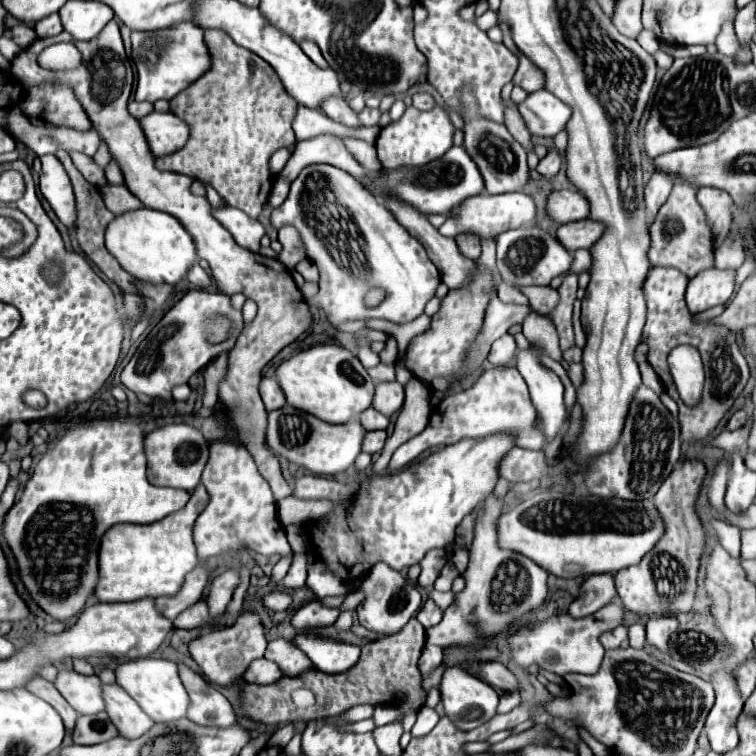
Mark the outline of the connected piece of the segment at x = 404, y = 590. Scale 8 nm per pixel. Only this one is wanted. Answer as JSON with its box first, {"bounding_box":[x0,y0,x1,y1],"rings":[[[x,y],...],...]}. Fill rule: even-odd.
{"bounding_box":[356,564,422,634],"rings":[[[376,564],[372,572],[360,582],[358,590],[364,592],[364,600],[358,604],[356,614],[364,628],[378,632],[378,634],[396,634],[400,632],[410,618],[414,618],[422,606],[422,596],[418,588],[408,582],[400,572],[388,568],[386,564]]]}

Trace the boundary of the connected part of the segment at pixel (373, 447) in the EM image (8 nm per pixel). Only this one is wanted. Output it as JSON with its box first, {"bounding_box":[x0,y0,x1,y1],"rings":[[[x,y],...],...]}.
{"bounding_box":[362,430,386,454],"rings":[[[384,430],[366,432],[364,442],[362,442],[362,448],[364,448],[364,452],[368,452],[368,454],[378,454],[378,452],[382,452],[384,442],[386,442],[386,432],[384,432]]]}

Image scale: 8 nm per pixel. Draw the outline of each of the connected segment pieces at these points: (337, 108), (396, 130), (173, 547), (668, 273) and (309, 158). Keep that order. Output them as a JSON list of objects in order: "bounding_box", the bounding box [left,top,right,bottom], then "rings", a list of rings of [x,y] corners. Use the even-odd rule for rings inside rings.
[{"bounding_box":[320,98,360,128],"rings":[[[326,98],[320,108],[328,118],[332,118],[340,124],[346,124],[346,126],[352,126],[352,128],[360,126],[356,112],[346,104],[344,98]]]},{"bounding_box":[376,106,454,170],"rings":[[[440,106],[432,108],[430,112],[410,112],[404,114],[398,122],[388,124],[378,140],[376,140],[376,150],[378,150],[378,160],[382,162],[382,168],[386,170],[396,170],[400,166],[424,166],[436,158],[442,158],[452,146],[454,146],[454,126]]]},{"bounding_box":[94,486,208,602],"rings":[[[198,486],[188,504],[154,524],[116,524],[112,526],[100,544],[100,580],[94,596],[100,602],[134,602],[142,598],[172,596],[184,586],[186,576],[200,566],[196,544],[192,538],[192,526],[208,504],[208,492]]]},{"bounding_box":[642,268,750,442],"rings":[[[650,268],[646,280],[644,280],[644,298],[646,298],[646,326],[642,332],[642,342],[646,342],[648,346],[648,362],[654,368],[654,372],[660,376],[666,392],[670,394],[670,398],[676,400],[678,408],[680,408],[680,426],[682,426],[682,440],[684,442],[700,442],[704,440],[718,424],[720,420],[728,414],[728,410],[732,408],[734,400],[742,394],[748,378],[750,378],[750,370],[748,370],[748,362],[742,356],[738,344],[736,344],[736,334],[720,324],[714,324],[710,320],[704,322],[696,322],[694,316],[690,314],[686,300],[684,300],[684,292],[686,292],[686,284],[688,278],[674,268]],[[678,344],[690,344],[696,346],[700,356],[702,356],[702,364],[704,364],[704,372],[706,372],[706,382],[704,382],[704,390],[702,390],[702,398],[698,404],[688,406],[680,400],[674,382],[670,378],[668,372],[668,364],[666,364],[666,356],[668,352],[678,346]]]},{"bounding_box":[270,134,370,208],"rings":[[[332,134],[308,138],[296,144],[292,158],[284,166],[284,170],[276,176],[274,188],[270,194],[272,208],[278,208],[286,200],[290,184],[300,174],[300,170],[304,170],[310,164],[332,164],[336,168],[346,170],[354,178],[360,178],[360,180],[370,178],[370,172],[366,172],[366,168],[346,150],[342,138],[332,136]]]}]

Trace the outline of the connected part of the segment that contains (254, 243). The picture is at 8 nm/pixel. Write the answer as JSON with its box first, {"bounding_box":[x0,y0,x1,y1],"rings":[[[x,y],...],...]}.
{"bounding_box":[212,206,264,252],"rings":[[[222,206],[222,208],[212,208],[212,216],[226,228],[230,230],[232,238],[246,250],[258,252],[260,250],[260,238],[264,236],[264,226],[244,214],[238,208],[232,206]]]}

